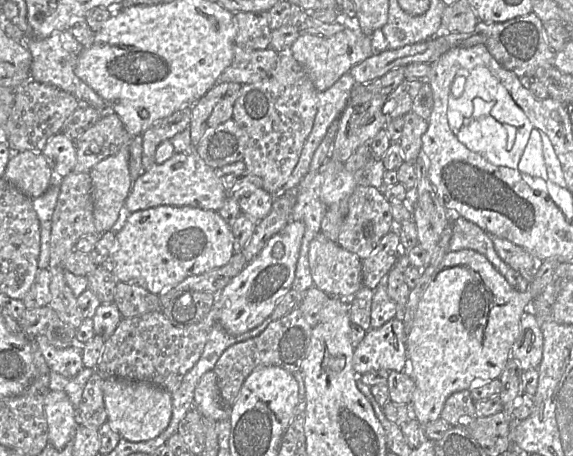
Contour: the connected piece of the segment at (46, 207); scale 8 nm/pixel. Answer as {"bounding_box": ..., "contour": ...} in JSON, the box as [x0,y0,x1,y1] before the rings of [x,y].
{"bounding_box":[31,177,62,269],"contour":[[[55,177],[52,185],[44,195],[31,198],[33,209],[40,224],[38,269],[45,269],[49,266],[52,217],[60,194],[60,179],[62,178]]]}

